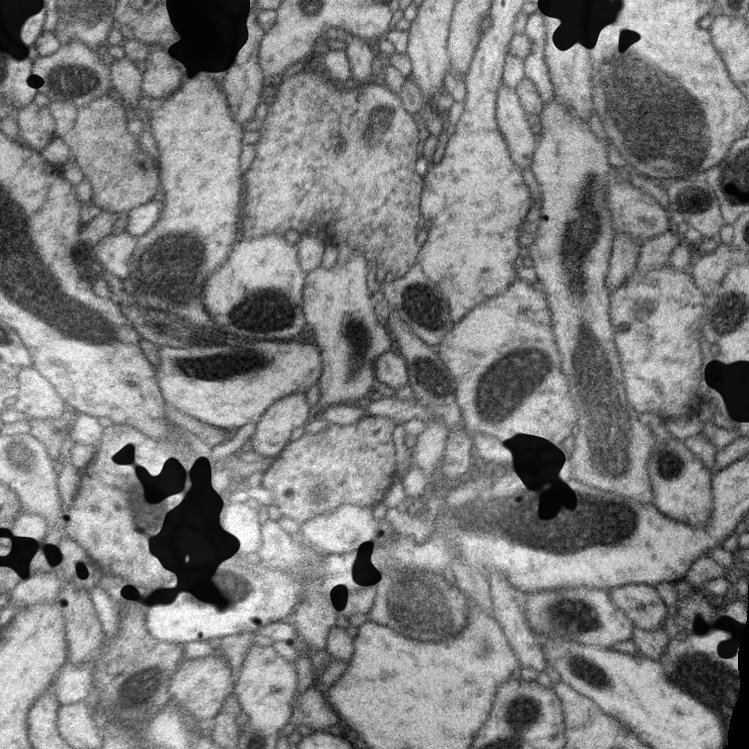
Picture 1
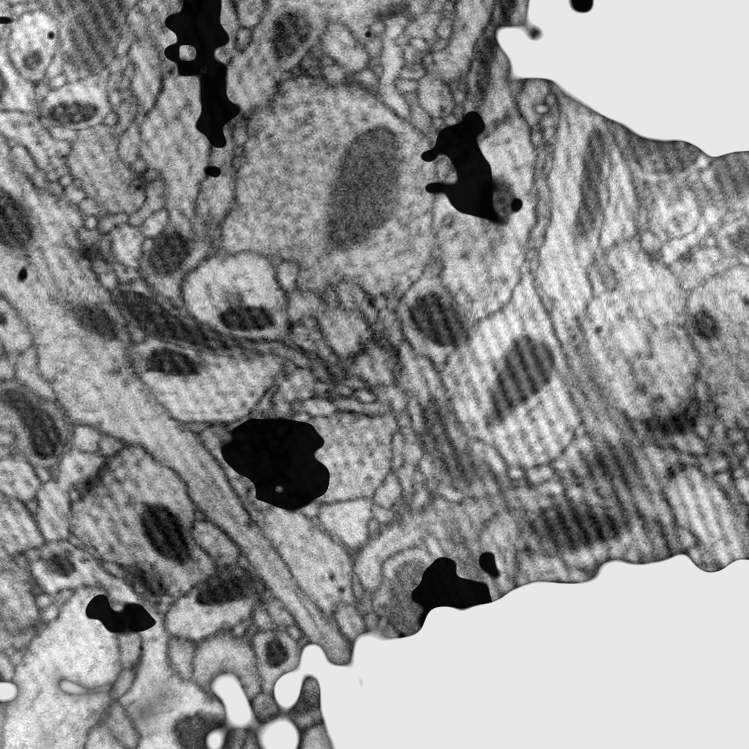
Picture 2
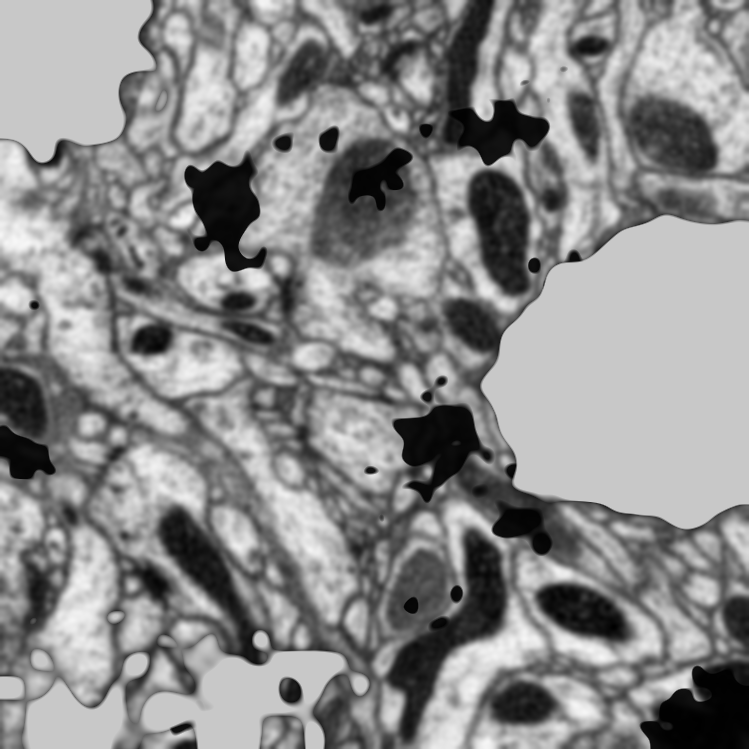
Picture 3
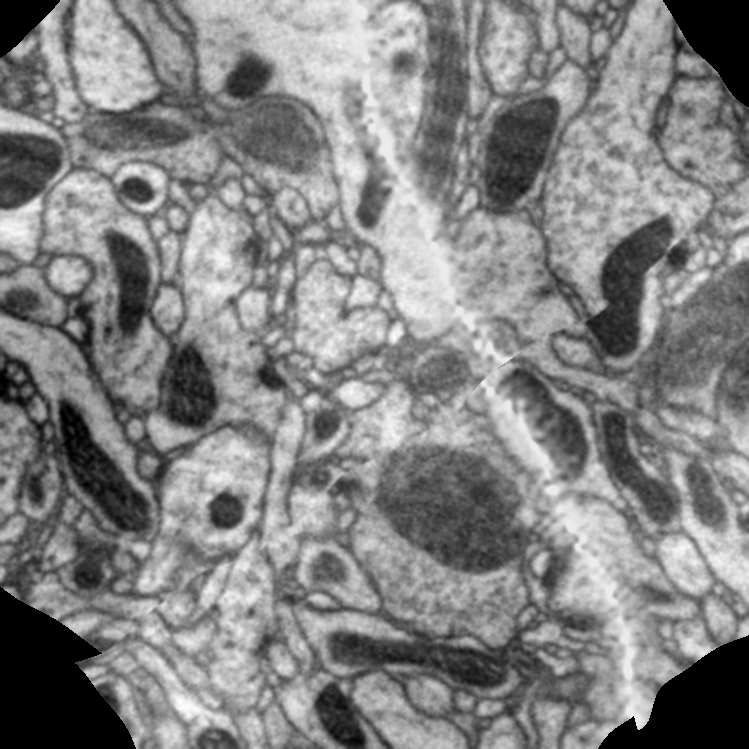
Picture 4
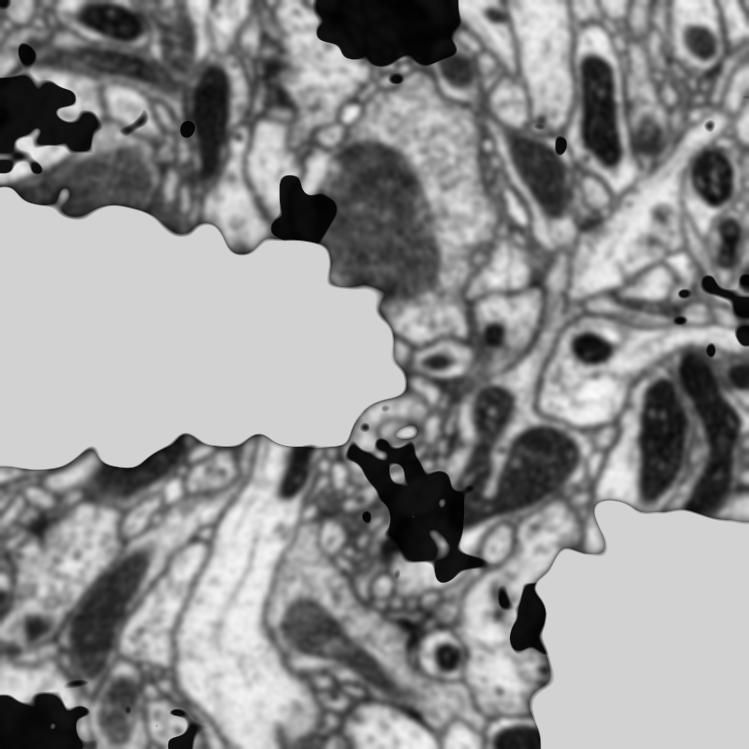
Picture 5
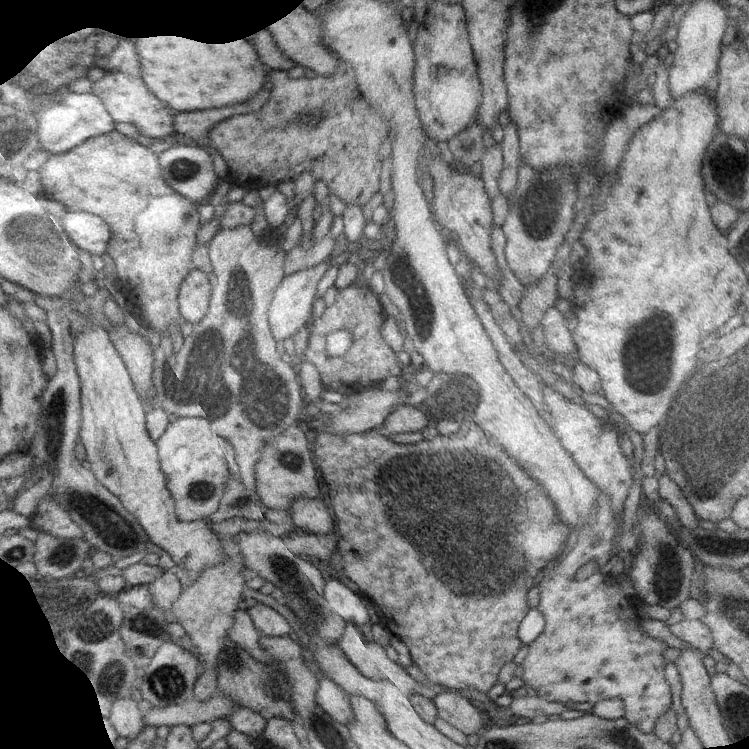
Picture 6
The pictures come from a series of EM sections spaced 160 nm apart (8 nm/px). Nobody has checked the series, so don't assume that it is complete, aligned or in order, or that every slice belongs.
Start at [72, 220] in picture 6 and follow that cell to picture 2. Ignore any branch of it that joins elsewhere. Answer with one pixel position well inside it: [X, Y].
[227, 599]

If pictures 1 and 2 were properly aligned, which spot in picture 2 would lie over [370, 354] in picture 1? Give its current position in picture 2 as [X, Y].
[361, 360]

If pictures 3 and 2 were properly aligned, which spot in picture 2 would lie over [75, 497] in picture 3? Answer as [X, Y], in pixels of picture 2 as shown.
[90, 507]

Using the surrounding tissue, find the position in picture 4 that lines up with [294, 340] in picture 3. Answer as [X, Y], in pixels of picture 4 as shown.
[335, 421]

